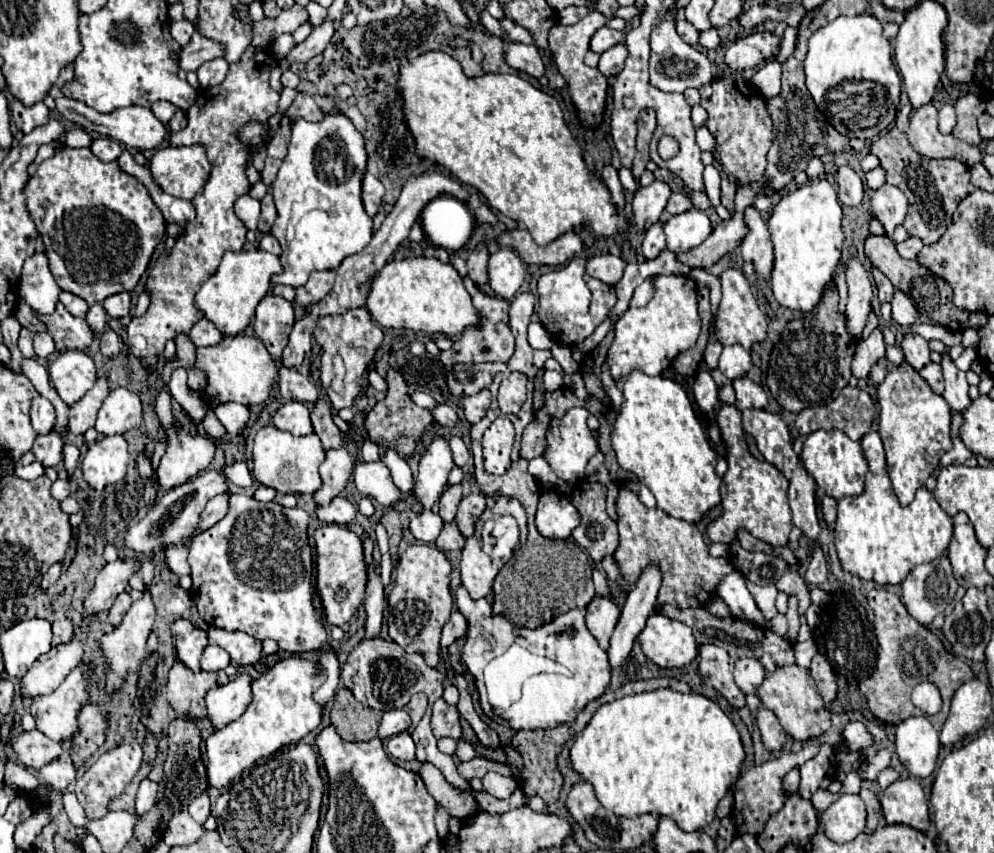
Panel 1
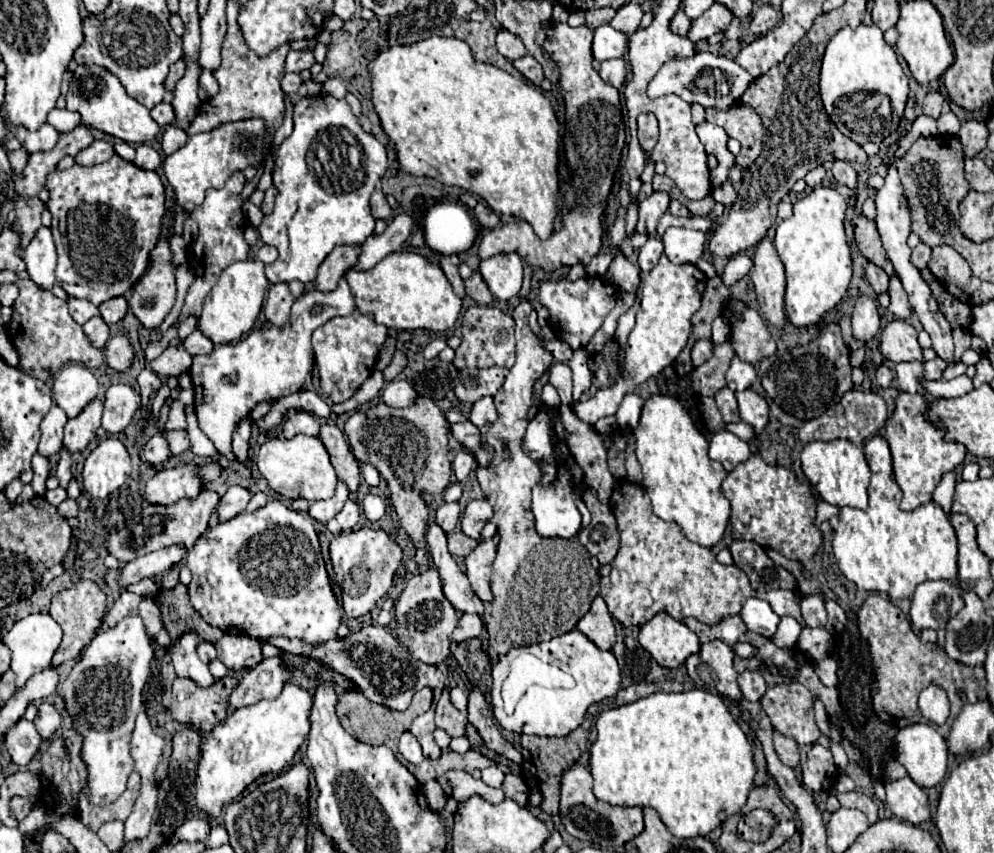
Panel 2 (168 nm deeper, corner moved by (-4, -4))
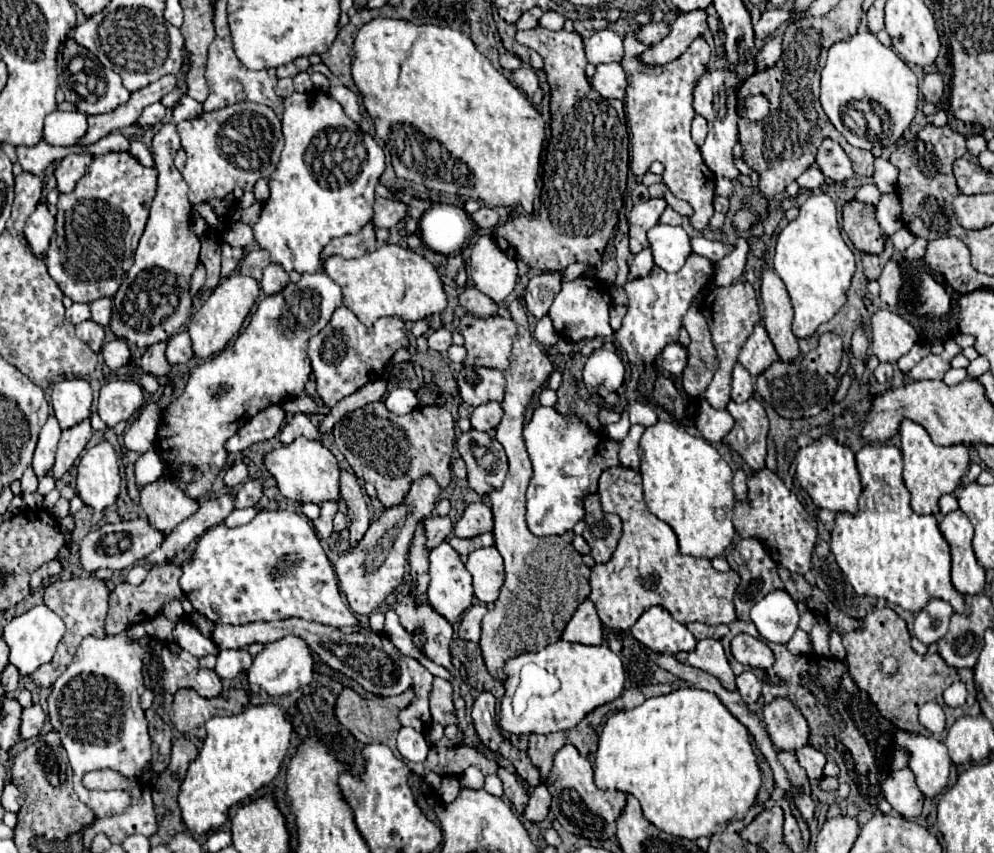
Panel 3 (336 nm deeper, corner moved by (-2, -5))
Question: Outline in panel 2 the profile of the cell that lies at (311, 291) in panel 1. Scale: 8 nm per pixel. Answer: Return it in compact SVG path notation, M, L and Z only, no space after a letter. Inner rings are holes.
M336 245L332 249L332 253L322 261L322 265L318 269L318 277L312 287L332 291L338 285L338 281L342 279L344 271L350 269L352 265L356 265L360 253L362 253L360 245Z

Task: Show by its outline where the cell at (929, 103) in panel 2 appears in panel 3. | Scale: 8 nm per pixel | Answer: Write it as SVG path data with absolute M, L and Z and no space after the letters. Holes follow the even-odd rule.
M926 74L924 76L924 80L920 84L920 92L924 96L924 102L938 104L940 96L942 96L942 90L944 90L944 84L942 84L940 74Z

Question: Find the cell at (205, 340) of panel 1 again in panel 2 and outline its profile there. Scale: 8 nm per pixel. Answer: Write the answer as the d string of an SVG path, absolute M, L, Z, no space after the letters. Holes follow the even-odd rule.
M198 329L192 333L192 335L188 335L184 341L182 341L182 345L184 345L184 349L190 353L190 355L202 355L202 353L210 353L212 351L212 341L208 341Z

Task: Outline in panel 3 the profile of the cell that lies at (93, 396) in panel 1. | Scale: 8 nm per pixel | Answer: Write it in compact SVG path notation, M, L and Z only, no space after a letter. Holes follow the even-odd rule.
M90 418L86 422L78 422L78 426L72 426L70 430L62 430L62 438L58 442L58 454L56 454L56 464L52 468L54 478L60 478L80 456L88 440L92 438L92 426Z

